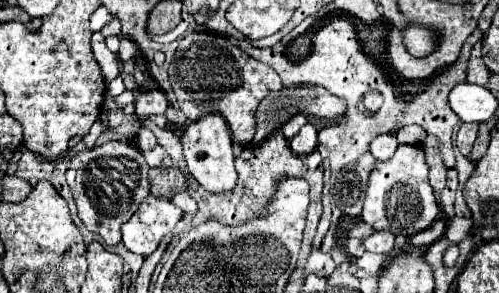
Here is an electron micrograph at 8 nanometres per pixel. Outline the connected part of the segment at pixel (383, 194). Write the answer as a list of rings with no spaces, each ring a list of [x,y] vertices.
[[[398,146],[396,154],[390,160],[376,162],[362,208],[362,220],[374,230],[388,230],[394,236],[414,236],[420,230],[426,230],[438,216],[438,202],[434,190],[428,182],[428,166],[424,160],[422,146]]]

